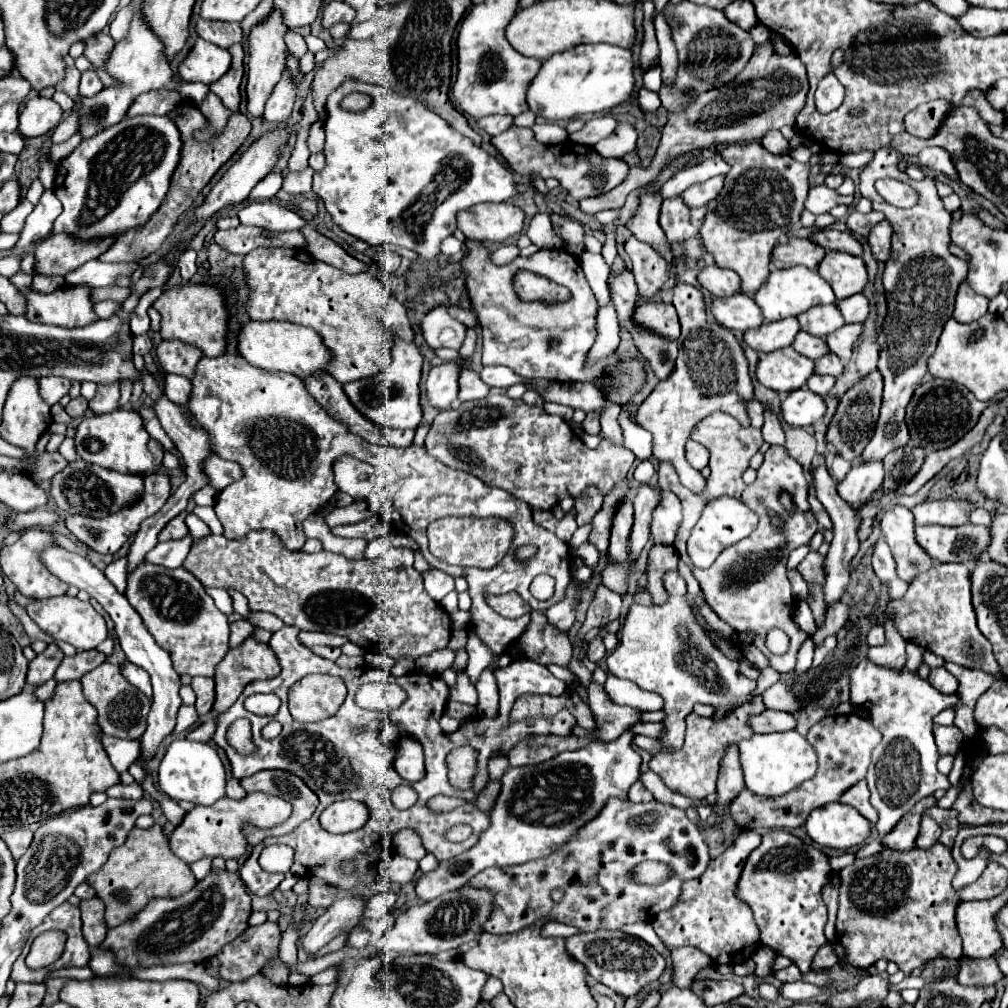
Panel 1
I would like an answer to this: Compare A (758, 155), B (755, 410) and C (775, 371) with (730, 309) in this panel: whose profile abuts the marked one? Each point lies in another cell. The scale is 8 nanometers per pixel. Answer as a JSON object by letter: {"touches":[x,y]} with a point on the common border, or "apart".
{"A":{"touches":[745,294]},"B":"apart","C":"apart"}

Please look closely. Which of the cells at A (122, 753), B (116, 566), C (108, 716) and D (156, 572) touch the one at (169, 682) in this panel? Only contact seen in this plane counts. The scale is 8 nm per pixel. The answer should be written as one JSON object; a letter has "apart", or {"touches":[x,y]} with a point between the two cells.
{"A":{"touches":[139,749]},"B":{"touches":[111,583]},"C":{"touches":[146,719]},"D":{"touches":[151,635]}}

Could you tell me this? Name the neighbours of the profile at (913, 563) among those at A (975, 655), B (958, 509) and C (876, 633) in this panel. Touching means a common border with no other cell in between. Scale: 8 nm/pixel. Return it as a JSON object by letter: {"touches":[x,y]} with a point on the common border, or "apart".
{"A":{"touches":[922,572]},"B":{"touches":[913,517]},"C":"apart"}

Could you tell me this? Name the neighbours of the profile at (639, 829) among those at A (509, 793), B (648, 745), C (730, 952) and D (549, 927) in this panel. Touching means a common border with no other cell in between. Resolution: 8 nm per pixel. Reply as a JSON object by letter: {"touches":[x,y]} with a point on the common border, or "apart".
{"A":{"touches":[551,851]},"B":"apart","C":{"touches":[681,892]},"D":{"touches":[563,923]}}

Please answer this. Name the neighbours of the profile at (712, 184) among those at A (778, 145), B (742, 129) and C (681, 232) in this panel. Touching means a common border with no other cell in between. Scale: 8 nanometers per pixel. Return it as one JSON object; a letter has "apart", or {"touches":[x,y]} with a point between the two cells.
{"A":"apart","B":"apart","C":{"touches":[685,203]}}

